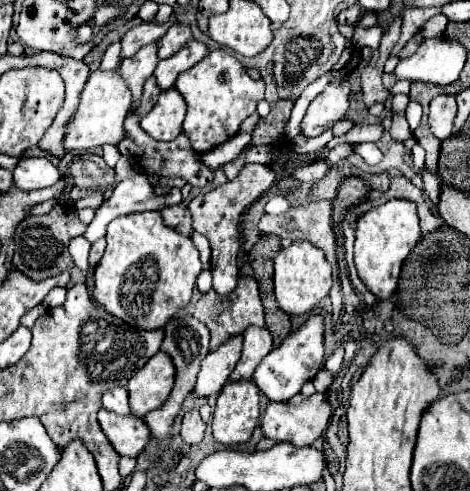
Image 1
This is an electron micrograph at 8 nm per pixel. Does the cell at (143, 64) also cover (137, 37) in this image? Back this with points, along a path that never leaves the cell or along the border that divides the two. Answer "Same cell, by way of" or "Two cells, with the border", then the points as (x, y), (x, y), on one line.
Two cells, with the border (123, 61), (126, 58), (130, 58), (130, 56), (134, 56), (142, 46), (150, 44), (150, 42), (159, 41)

